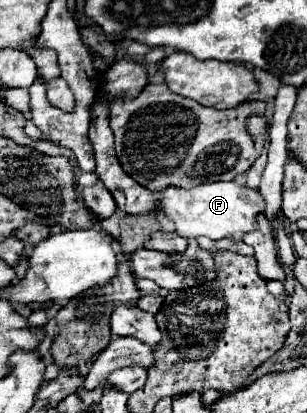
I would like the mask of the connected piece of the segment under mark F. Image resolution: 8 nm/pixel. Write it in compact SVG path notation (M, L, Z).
M204 183L204 185L196 185L192 189L166 187L162 191L156 191L154 195L158 199L158 215L164 215L166 219L170 219L174 223L174 233L178 233L184 239L192 239L192 237L200 237L200 235L210 237L210 239L222 239L222 237L240 239L244 233L254 229L254 217L258 213L262 213L262 209L264 209L264 201L262 201L258 189L248 189L248 187L236 185L236 183Z

